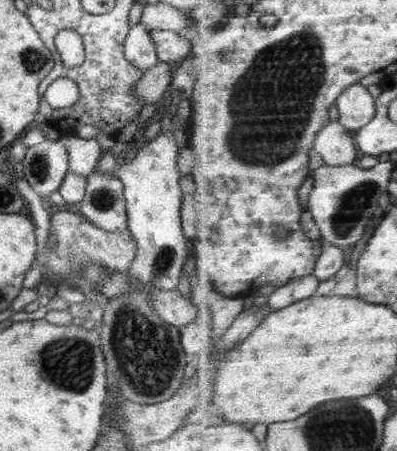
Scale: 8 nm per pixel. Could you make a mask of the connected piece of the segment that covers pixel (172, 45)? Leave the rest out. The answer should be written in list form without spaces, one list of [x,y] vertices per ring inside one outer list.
[[[151,31],[157,59],[162,62],[177,64],[189,57],[192,42],[175,31]]]

